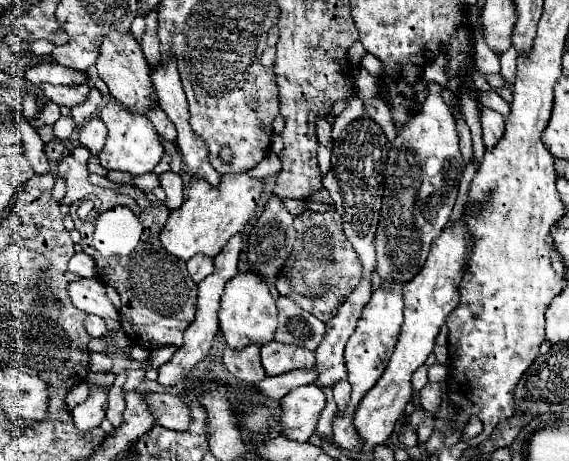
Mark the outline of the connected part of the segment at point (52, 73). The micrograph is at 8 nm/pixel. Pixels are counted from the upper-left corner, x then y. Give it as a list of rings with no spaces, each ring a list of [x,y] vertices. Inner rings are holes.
[[[40,63],[40,65],[32,65],[26,71],[28,81],[32,81],[34,85],[40,83],[52,83],[52,85],[68,85],[68,83],[84,83],[86,77],[82,71],[74,71],[68,67],[62,67],[58,63]]]

